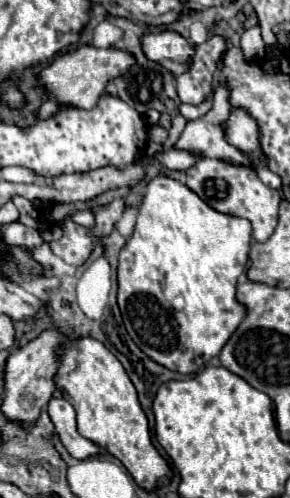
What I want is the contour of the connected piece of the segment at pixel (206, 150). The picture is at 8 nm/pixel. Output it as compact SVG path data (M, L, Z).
M218 86L212 96L210 112L186 124L182 136L176 142L176 148L190 150L198 156L218 158L230 164L252 168L252 162L242 152L236 152L236 148L232 148L232 144L224 140L224 120L228 120L228 112L228 90L224 86Z

